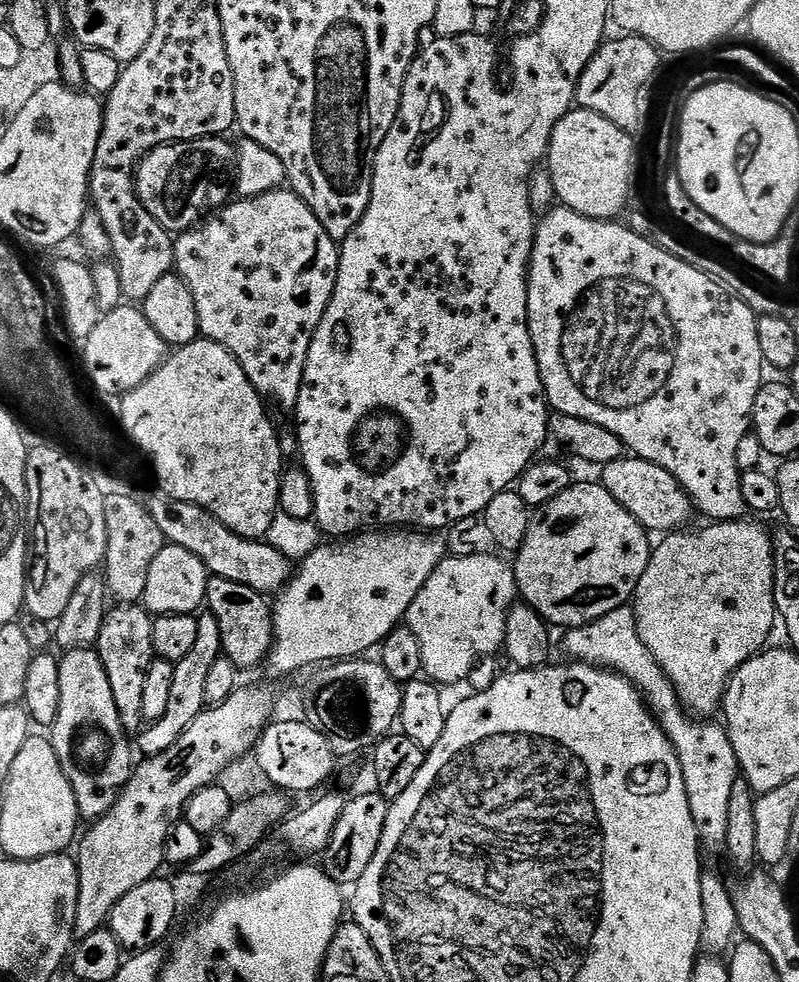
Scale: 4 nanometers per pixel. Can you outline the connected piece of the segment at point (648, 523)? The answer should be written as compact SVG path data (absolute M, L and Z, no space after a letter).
M621 458L603 465L601 472L604 473L598 476L599 483L649 533L671 534L683 529L687 525L684 523L694 516L692 500L684 493L674 474L670 474L670 470L662 470L662 466L654 466L654 462Z

